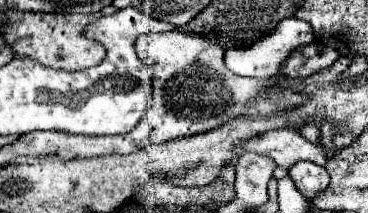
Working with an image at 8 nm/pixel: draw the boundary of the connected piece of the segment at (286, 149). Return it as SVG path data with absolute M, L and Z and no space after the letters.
M277 129L253 137L237 149L237 155L247 151L271 157L285 171L297 161L313 161L317 165L325 165L329 159L327 149L323 149L319 143L311 143L305 137L299 137L299 133L293 129Z

